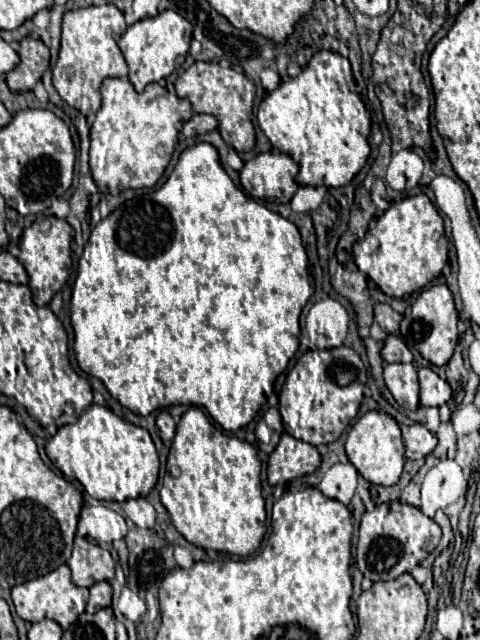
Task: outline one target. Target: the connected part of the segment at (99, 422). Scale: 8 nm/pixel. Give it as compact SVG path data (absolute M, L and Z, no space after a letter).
M90 405L76 423L60 427L58 433L46 443L46 455L66 477L78 479L82 483L82 487L86 489L86 493L100 501L122 503L126 499L146 497L158 479L158 453L156 453L150 433L142 427L136 427L136 425L116 417L104 405Z

